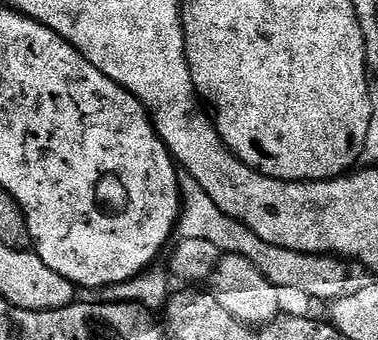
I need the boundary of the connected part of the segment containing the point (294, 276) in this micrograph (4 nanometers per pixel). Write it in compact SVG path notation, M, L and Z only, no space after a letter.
M181 175L180 195L182 197L182 211L176 225L175 235L182 240L199 238L205 242L214 242L214 246L218 246L221 254L241 256L250 262L254 262L254 266L258 270L262 270L264 277L278 288L278 302L280 305L308 304L311 302L312 296L316 300L331 302L340 299L349 291L347 268L349 265L343 259L335 256L315 256L314 254L302 254L294 250L282 250L278 246L270 246L270 242L262 242L262 238L258 238L254 234L254 230L250 230L242 222L230 218L222 210L218 210L218 206L214 206L213 200L210 199L210 194L206 194L202 190L202 186L198 186L198 182L194 182L194 178L190 175Z

